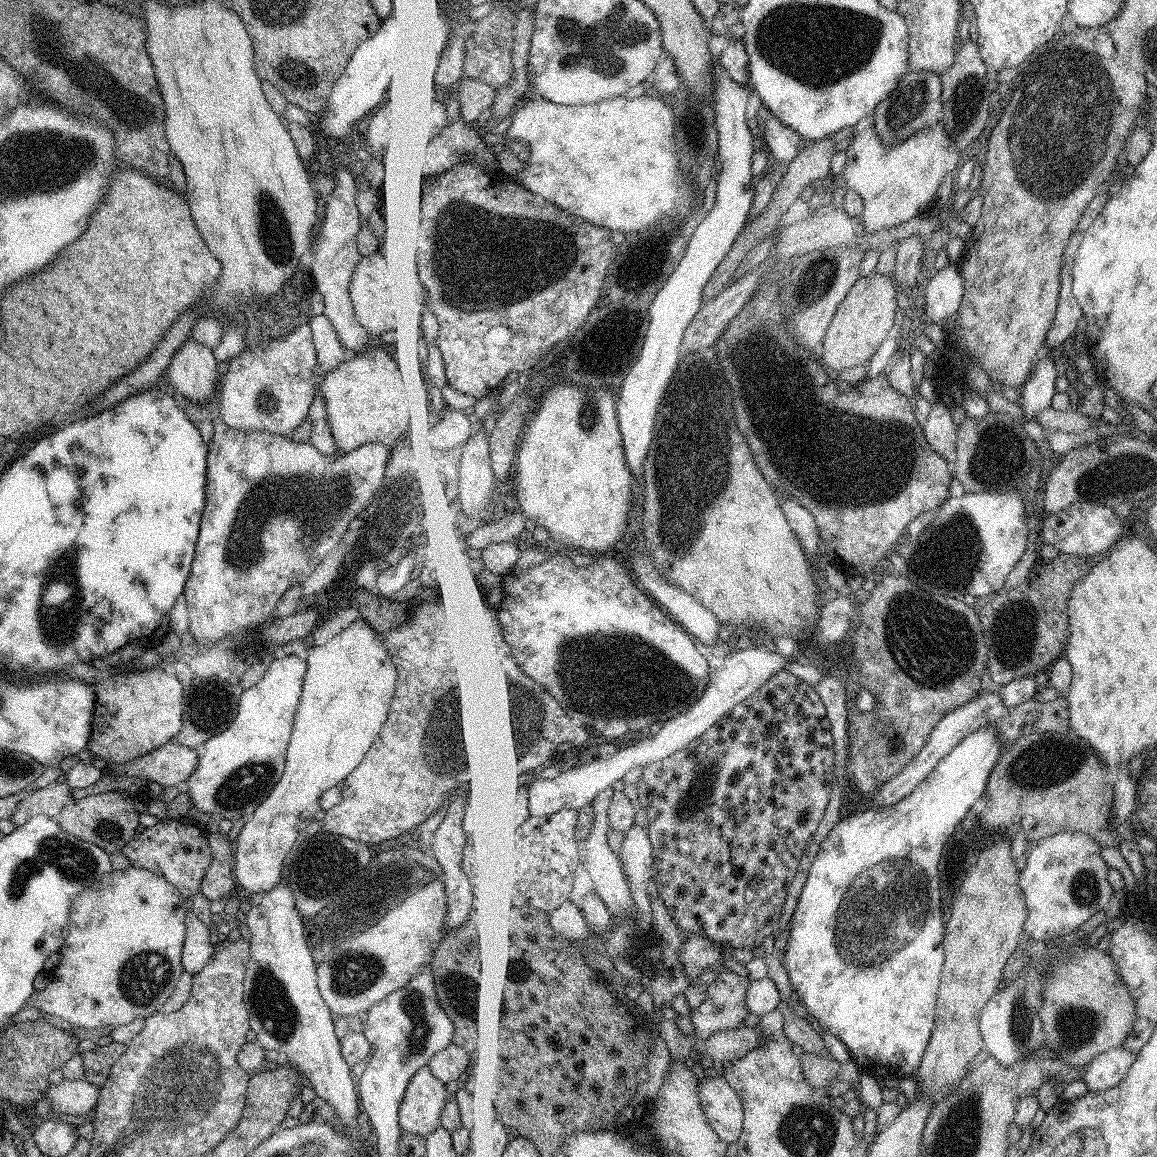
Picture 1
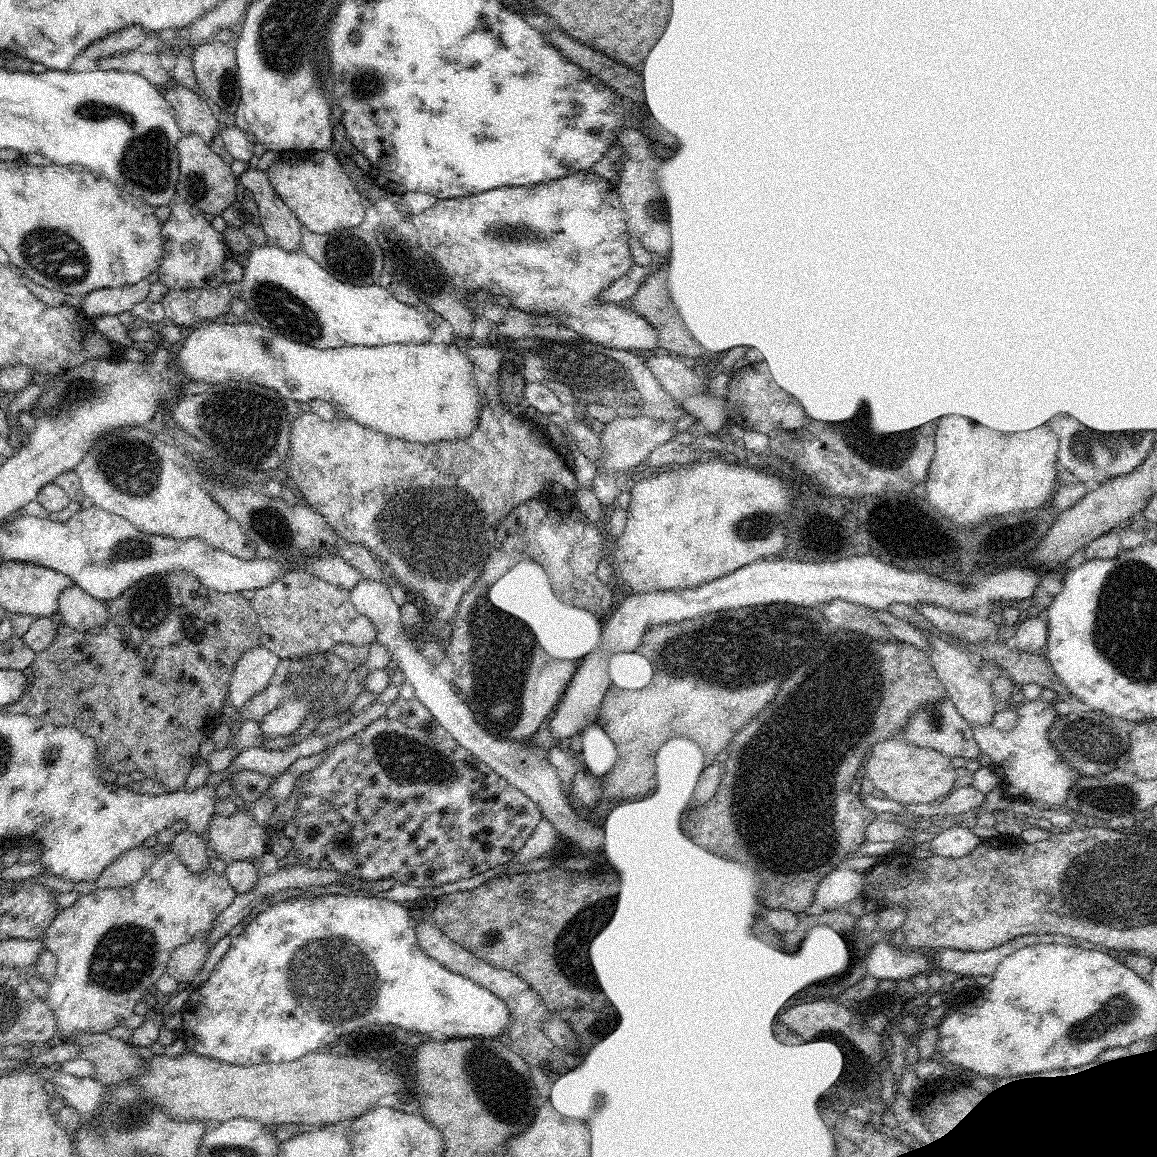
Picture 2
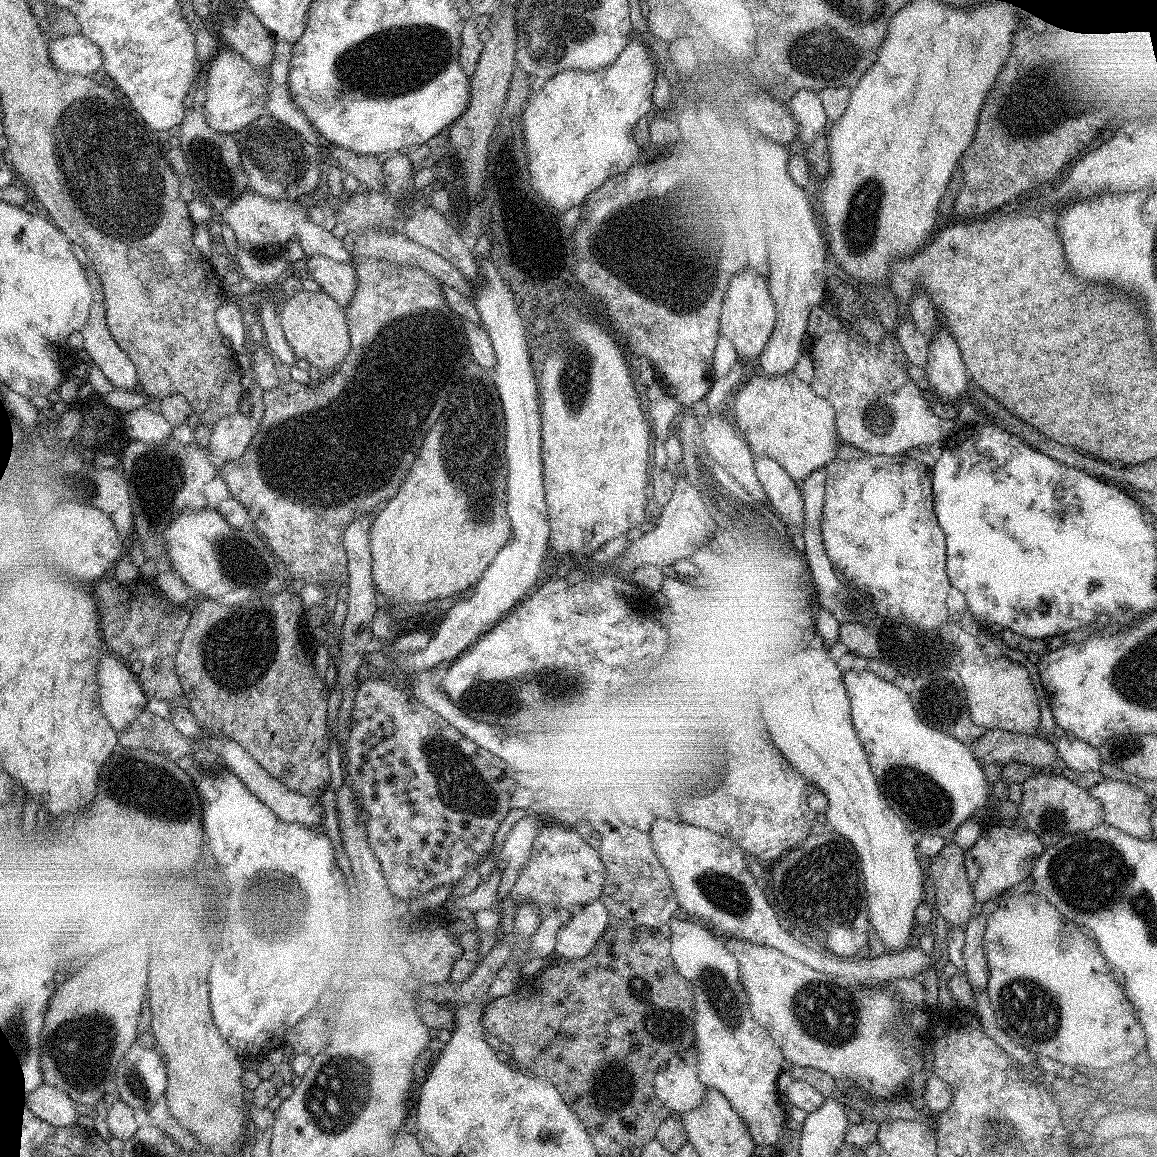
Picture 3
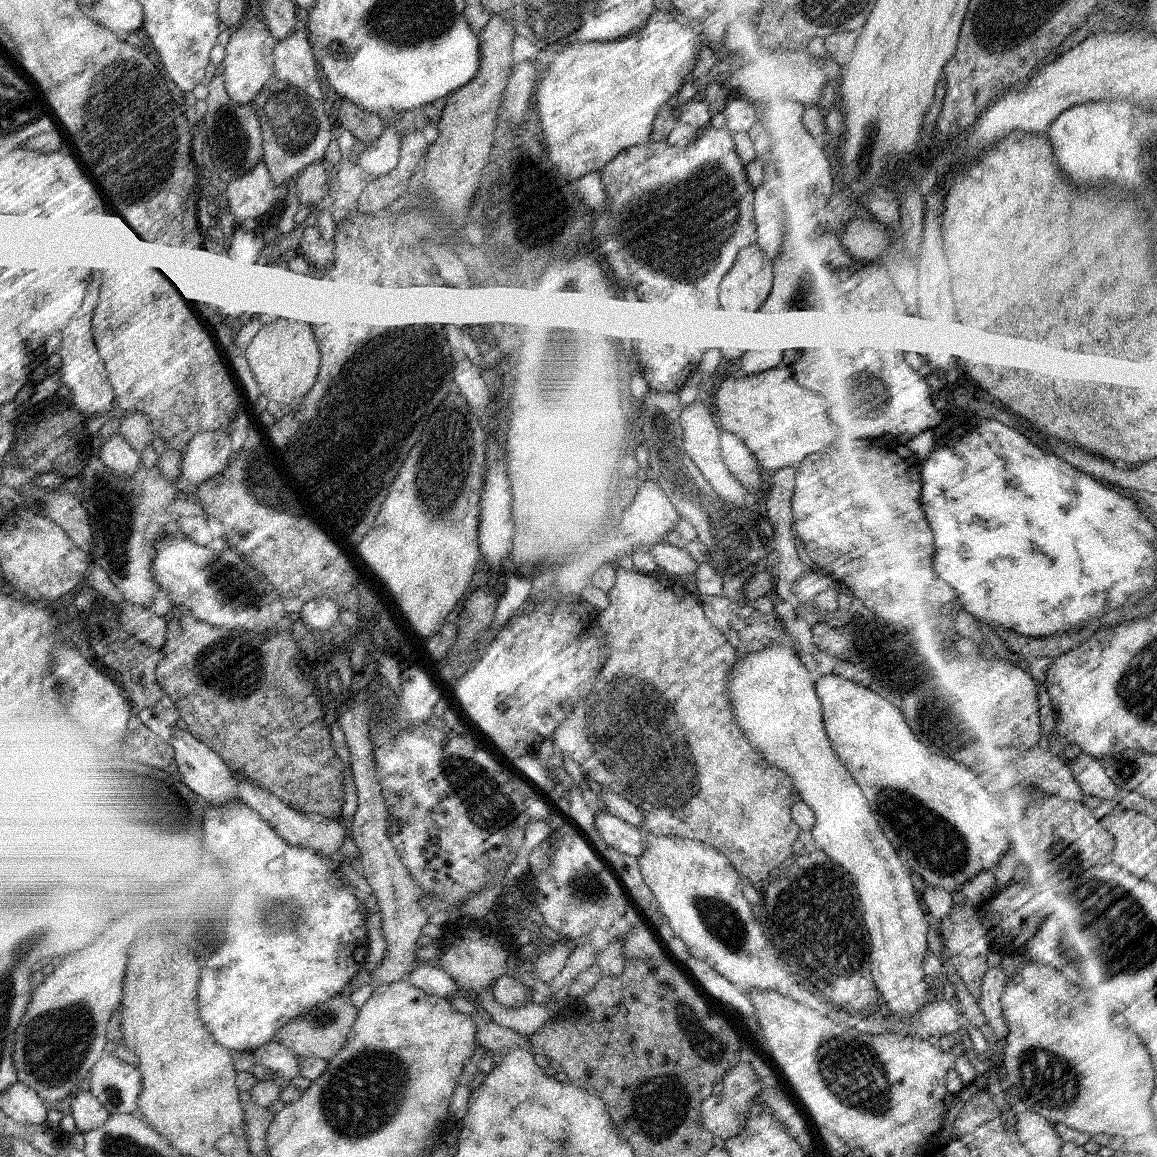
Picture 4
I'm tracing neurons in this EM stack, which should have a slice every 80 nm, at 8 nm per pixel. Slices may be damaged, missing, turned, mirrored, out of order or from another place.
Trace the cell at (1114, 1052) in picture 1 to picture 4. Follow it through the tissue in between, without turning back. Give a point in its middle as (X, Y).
(22, 1103)

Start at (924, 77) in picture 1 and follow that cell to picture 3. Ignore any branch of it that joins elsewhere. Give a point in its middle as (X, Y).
(282, 165)

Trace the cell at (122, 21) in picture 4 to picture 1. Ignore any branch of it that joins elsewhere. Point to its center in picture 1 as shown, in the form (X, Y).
(1094, 4)

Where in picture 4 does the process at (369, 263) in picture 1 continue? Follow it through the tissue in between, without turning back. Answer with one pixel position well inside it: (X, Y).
(743, 291)

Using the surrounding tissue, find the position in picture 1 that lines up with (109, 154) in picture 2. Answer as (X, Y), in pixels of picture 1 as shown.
(61, 897)

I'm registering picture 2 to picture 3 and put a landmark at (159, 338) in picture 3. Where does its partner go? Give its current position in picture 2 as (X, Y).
(959, 911)

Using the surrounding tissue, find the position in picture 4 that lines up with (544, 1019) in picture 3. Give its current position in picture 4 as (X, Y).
(595, 1037)

